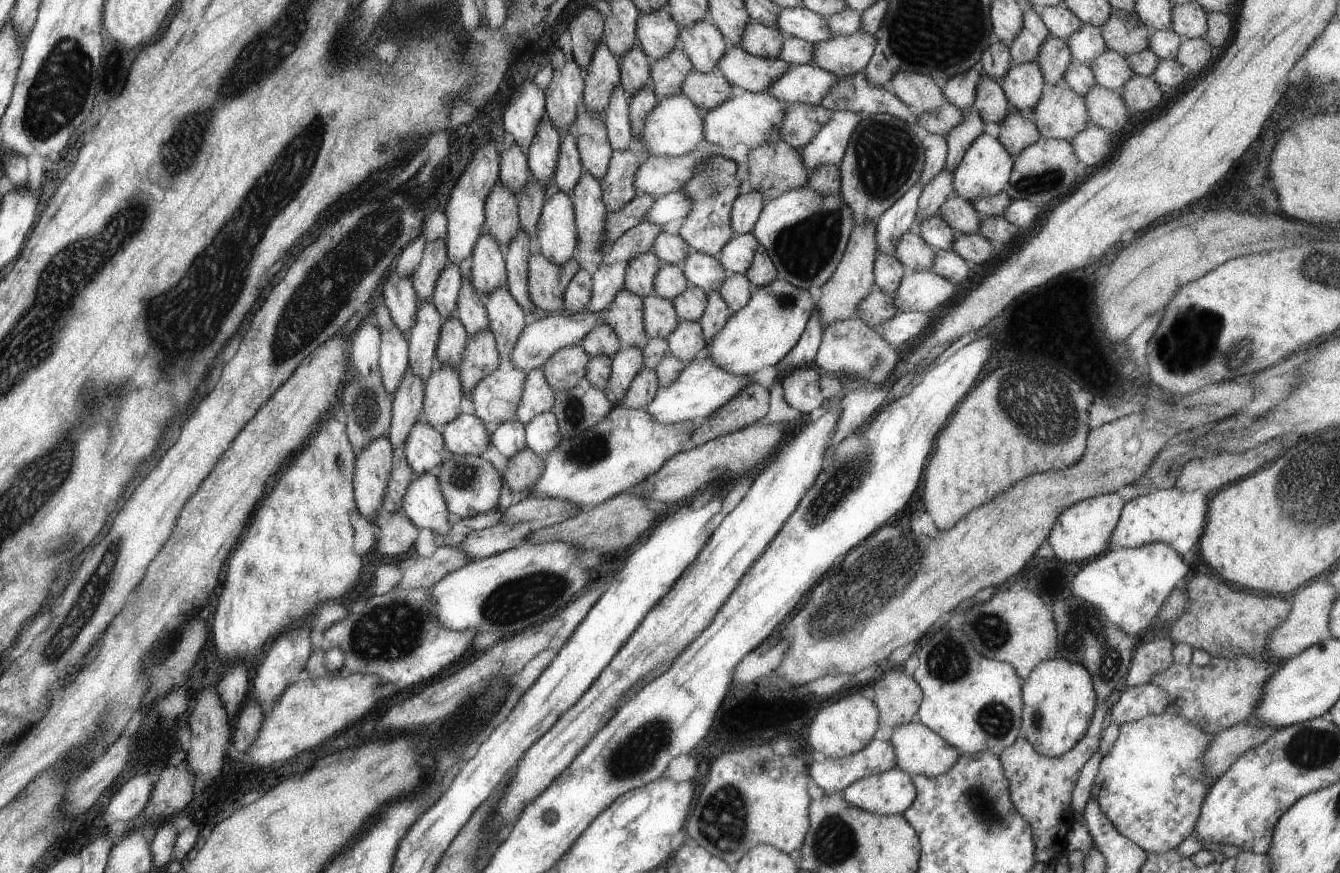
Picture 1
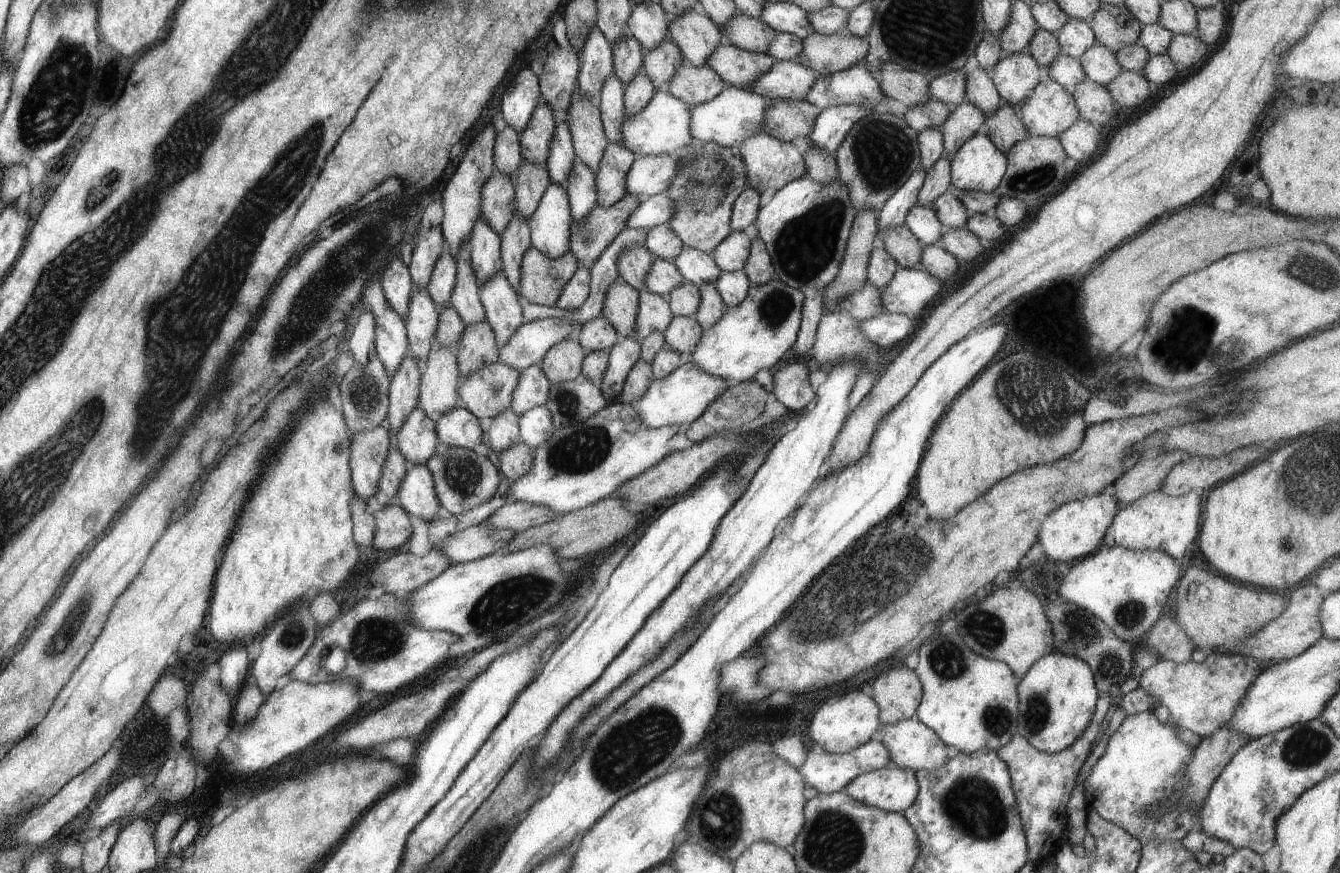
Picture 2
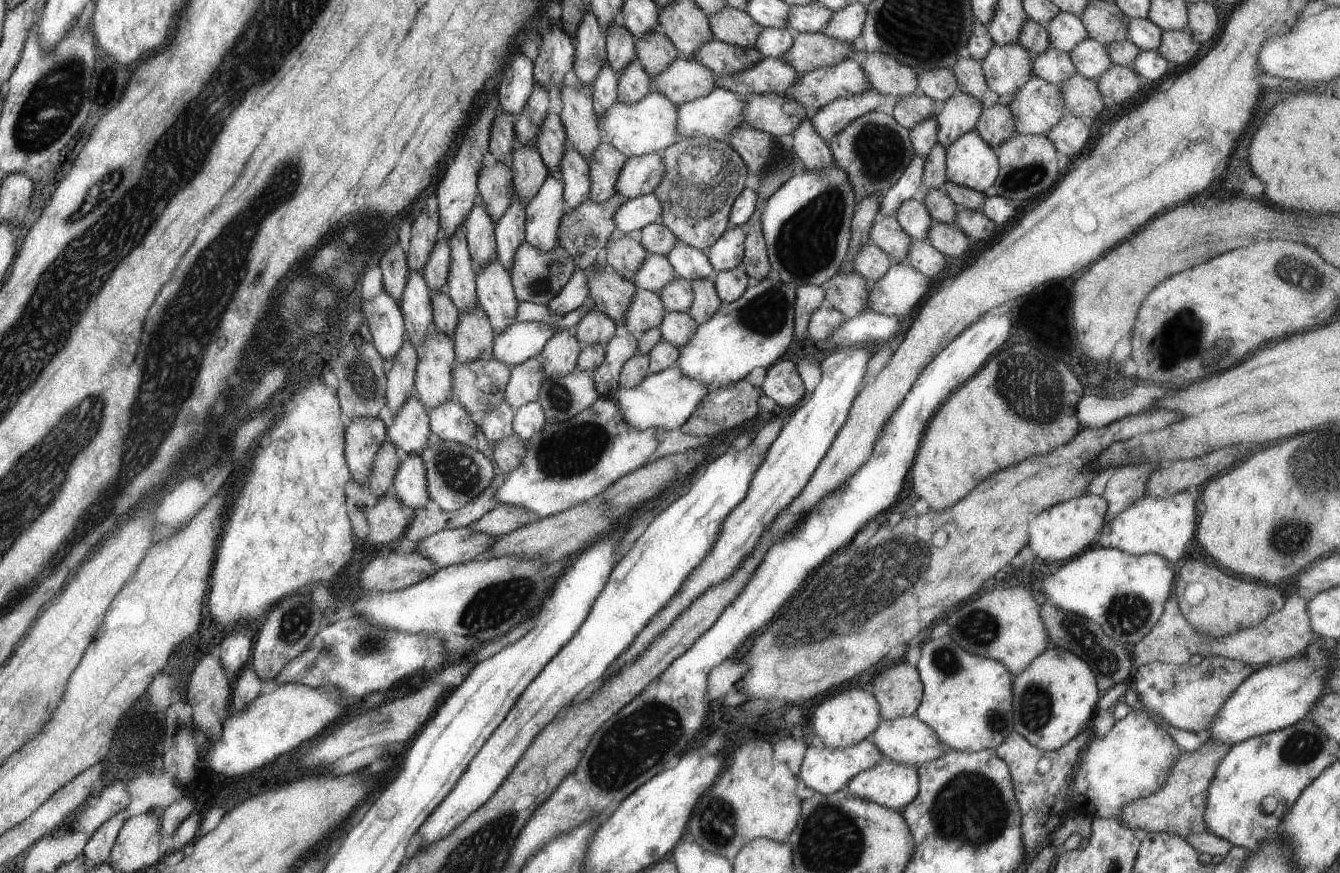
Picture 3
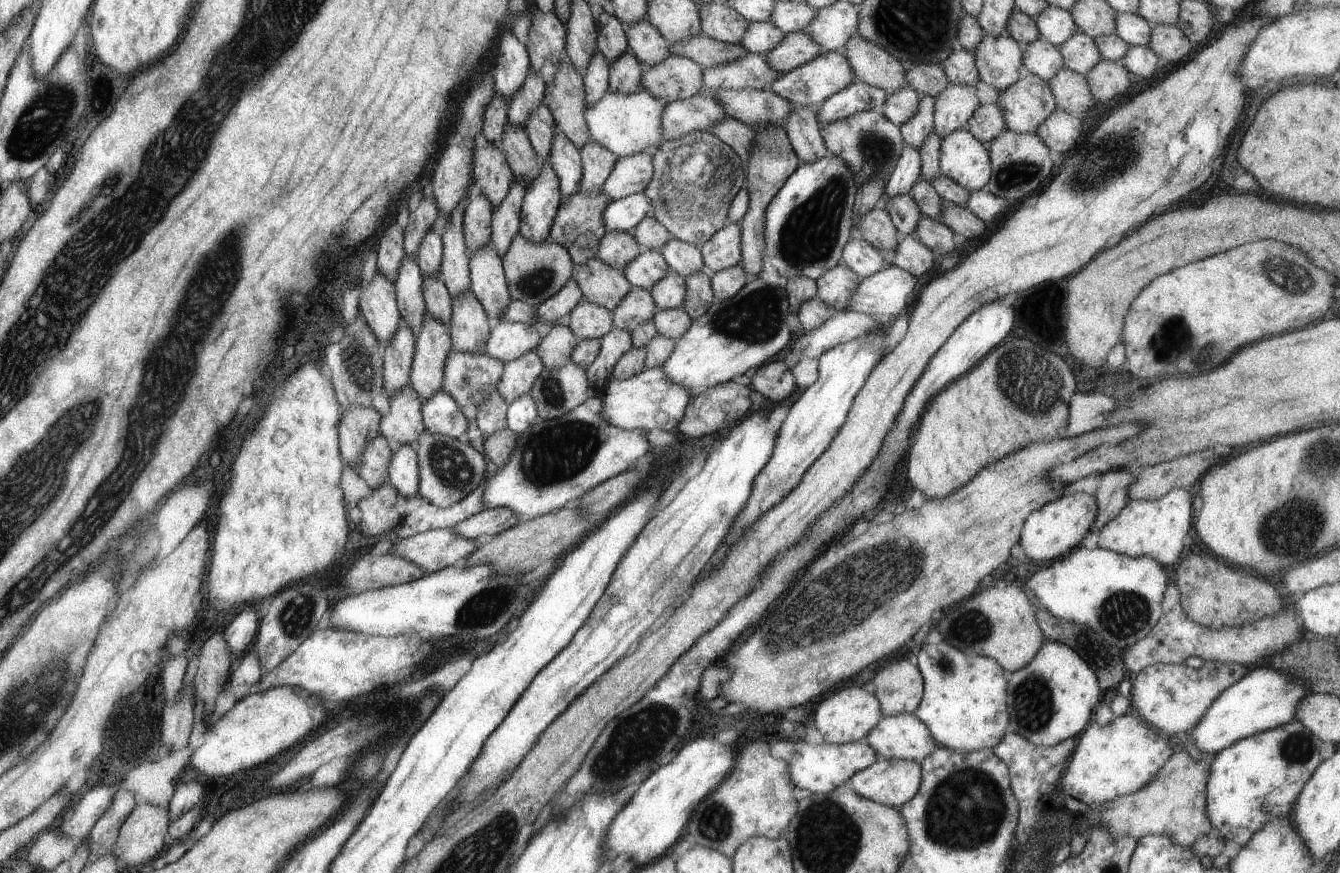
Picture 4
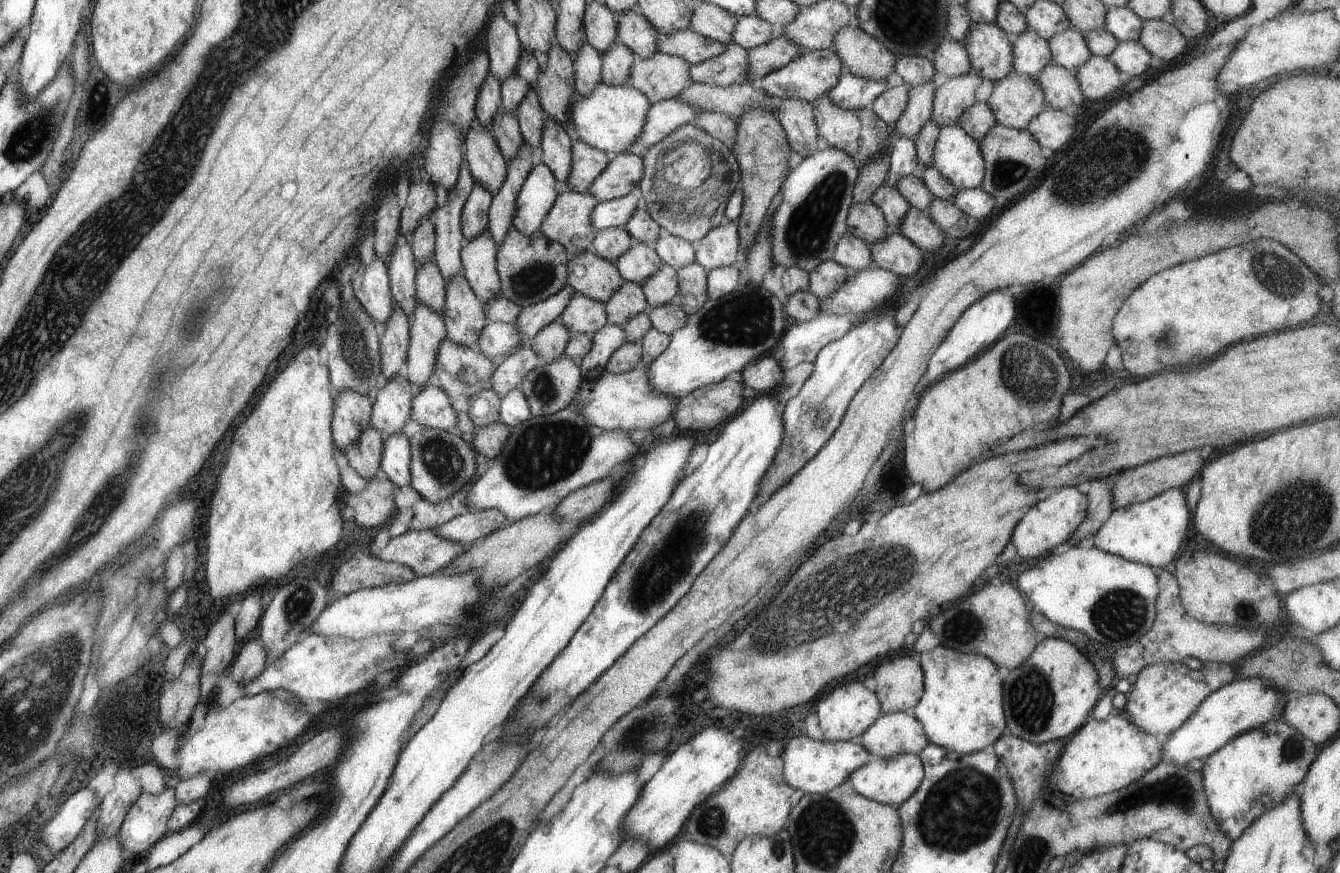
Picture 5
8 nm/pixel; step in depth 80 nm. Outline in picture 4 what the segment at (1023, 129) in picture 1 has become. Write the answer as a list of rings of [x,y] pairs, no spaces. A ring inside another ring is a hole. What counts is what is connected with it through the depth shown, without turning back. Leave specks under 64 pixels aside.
[[[980,104],[970,116],[966,127],[966,130],[985,146],[989,146],[990,142],[1005,129],[1006,120],[997,104]]]

